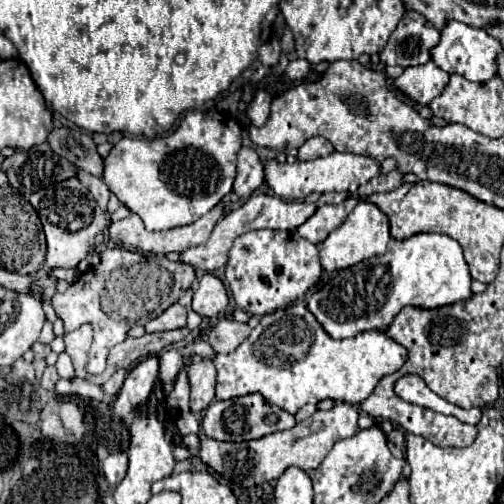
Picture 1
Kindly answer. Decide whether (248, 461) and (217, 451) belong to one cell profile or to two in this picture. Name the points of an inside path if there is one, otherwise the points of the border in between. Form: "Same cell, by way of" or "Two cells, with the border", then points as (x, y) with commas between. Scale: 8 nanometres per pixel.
Same cell, by way of (228, 471)

